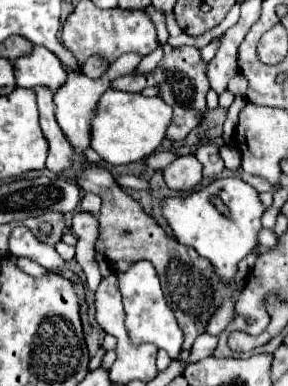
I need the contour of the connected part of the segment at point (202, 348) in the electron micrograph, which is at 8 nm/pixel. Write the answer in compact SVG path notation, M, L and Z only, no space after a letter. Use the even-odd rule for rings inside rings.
M207 334L197 336L197 340L193 342L189 360L183 362L183 368L187 368L187 364L195 364L197 360L203 360L203 358L211 356L213 350L215 350L215 344L217 344L217 338L215 338L215 336L207 336Z

